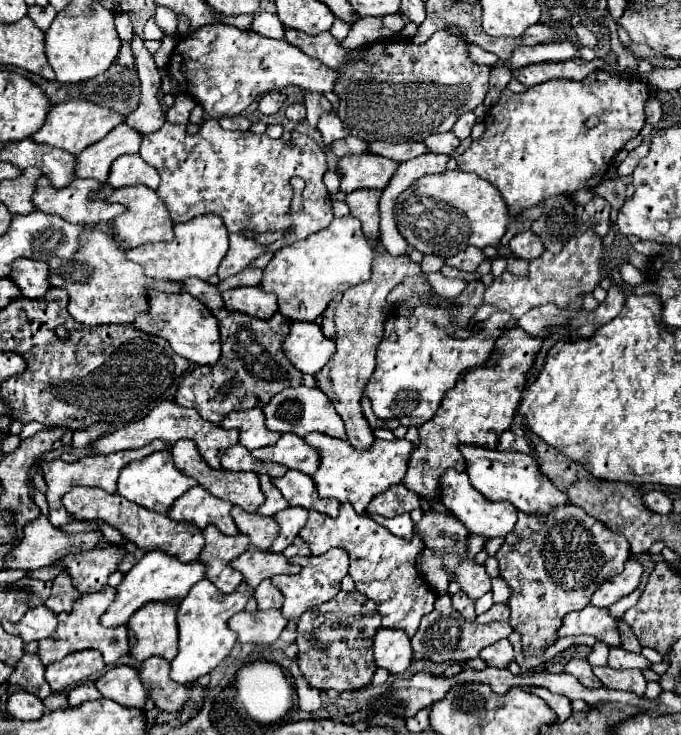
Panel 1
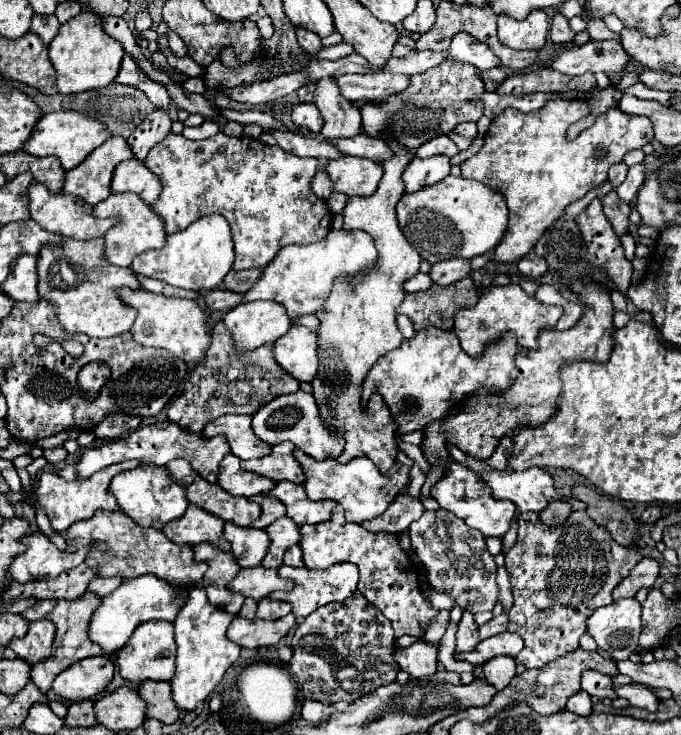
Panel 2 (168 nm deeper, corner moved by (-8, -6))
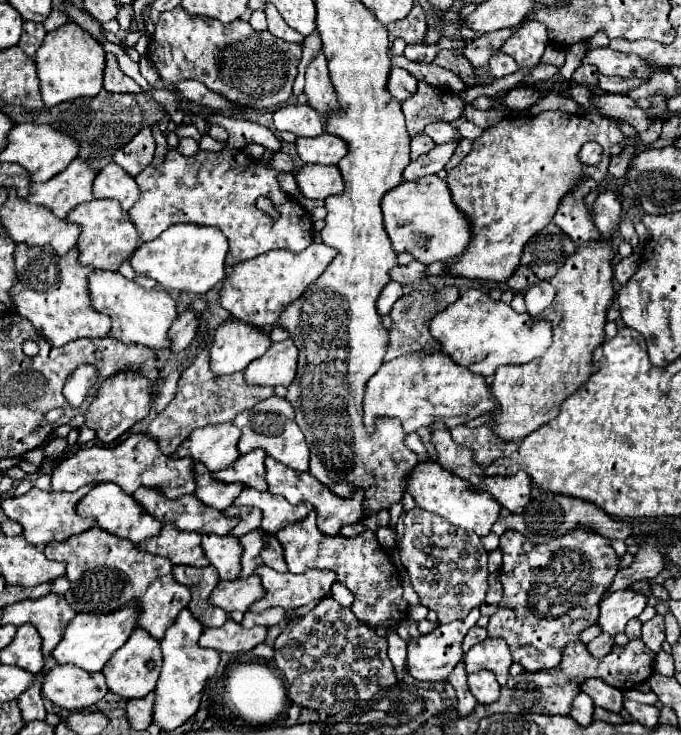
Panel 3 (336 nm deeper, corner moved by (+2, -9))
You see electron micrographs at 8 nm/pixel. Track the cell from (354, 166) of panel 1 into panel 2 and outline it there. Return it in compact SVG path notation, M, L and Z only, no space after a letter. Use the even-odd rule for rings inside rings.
M344 156L340 160L328 160L328 176L334 182L334 190L348 196L372 196L378 188L378 182L384 176L384 168L378 162L368 158Z

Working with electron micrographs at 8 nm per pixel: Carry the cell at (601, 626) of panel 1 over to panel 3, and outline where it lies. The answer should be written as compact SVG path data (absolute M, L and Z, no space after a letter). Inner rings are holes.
M626 589L626 591L614 591L610 597L606 597L600 603L600 627L602 631L610 633L612 637L622 633L626 623L632 617L638 617L646 607L648 597L644 593Z

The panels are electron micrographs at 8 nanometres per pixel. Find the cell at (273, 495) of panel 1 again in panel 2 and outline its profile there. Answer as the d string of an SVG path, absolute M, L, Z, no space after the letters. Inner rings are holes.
M256 494L254 500L258 504L262 504L262 516L258 520L254 520L254 524L252 524L254 528L266 528L274 520L286 516L286 508L284 508L284 504L280 500L276 500L276 498L268 496L268 494Z

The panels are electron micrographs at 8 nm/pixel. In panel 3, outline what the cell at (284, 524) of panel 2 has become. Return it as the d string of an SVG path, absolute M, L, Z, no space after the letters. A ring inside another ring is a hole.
M256 529L250 535L244 535L240 539L240 543L242 543L242 569L240 569L240 577L242 579L250 577L254 573L254 569L262 565L262 557L260 557L262 535L268 535L268 533Z

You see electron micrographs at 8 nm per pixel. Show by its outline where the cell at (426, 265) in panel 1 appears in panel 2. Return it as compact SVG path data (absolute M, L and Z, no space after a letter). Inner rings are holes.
M416 274L412 280L408 280L408 292L418 292L418 290L428 290L432 286L430 274Z

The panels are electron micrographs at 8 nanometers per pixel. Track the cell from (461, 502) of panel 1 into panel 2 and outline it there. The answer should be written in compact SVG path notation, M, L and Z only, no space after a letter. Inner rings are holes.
M456 462L450 464L446 476L442 476L432 486L432 498L436 498L444 510L462 518L470 528L480 530L486 538L488 536L502 538L510 530L512 518L516 514L516 506L510 500L492 500L492 494L488 492L488 484L484 484L484 480L480 480L480 476L476 476L476 472L472 472L470 468L466 468L462 464L456 464Z

